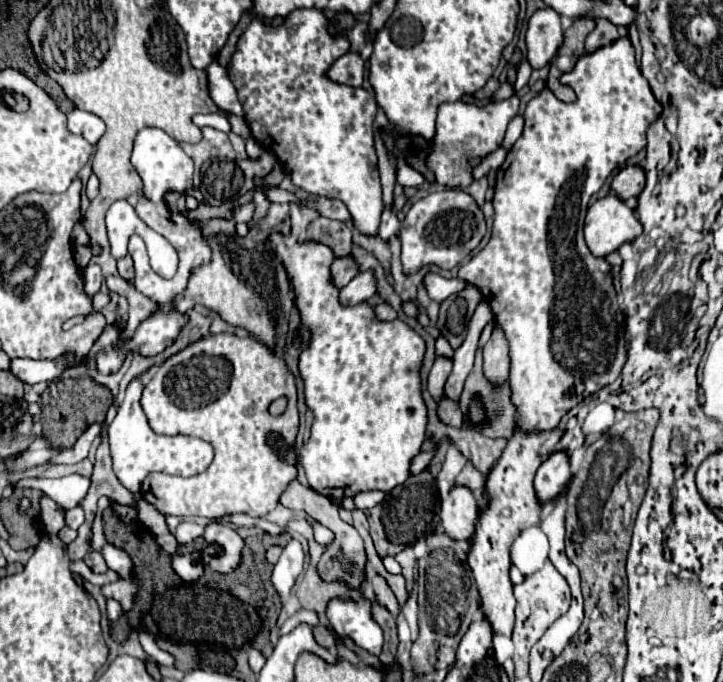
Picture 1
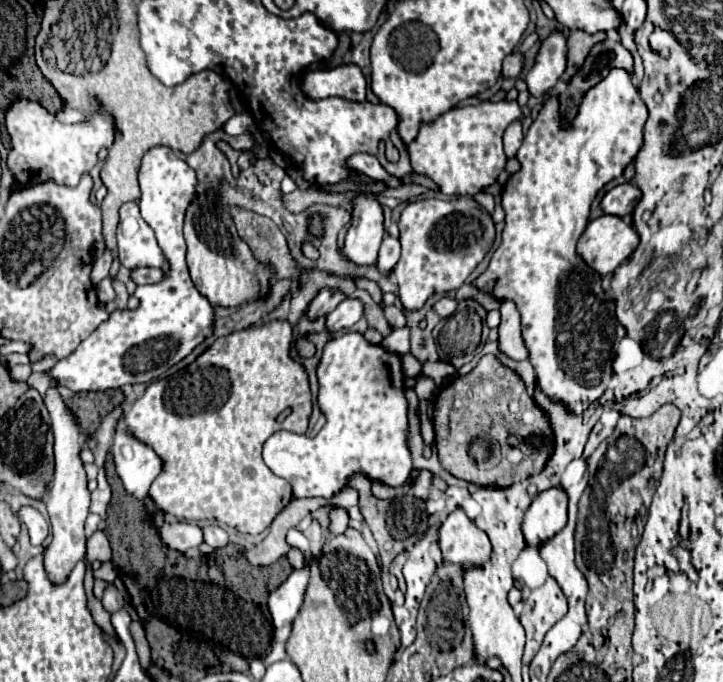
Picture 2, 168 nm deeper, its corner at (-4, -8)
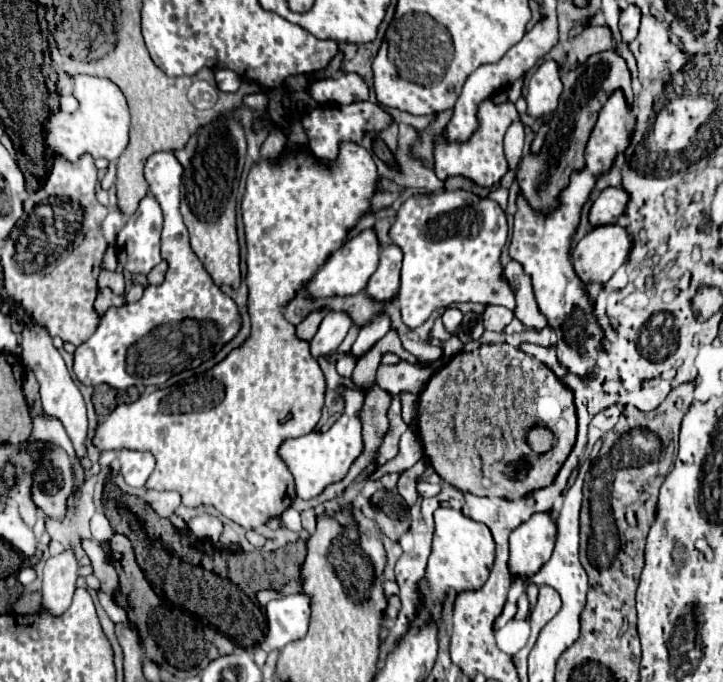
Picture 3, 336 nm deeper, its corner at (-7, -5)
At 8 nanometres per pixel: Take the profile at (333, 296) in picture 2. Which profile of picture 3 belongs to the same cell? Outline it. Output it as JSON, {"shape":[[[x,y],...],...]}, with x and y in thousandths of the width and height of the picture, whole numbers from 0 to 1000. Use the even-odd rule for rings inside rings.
{"shape":[[[441,453],[441,456],[430,456],[414,477],[411,477],[411,491],[422,500],[430,500],[441,474],[447,471],[447,465],[452,462],[452,453]]]}

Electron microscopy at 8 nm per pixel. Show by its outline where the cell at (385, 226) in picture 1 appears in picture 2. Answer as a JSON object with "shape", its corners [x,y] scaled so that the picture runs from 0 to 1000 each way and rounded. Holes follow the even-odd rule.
{"shape":[[[534,343],[528,352],[528,361],[526,361],[526,370],[523,370],[523,384],[520,384],[523,396],[528,402],[537,402],[548,390],[550,378],[553,378],[553,355]]]}

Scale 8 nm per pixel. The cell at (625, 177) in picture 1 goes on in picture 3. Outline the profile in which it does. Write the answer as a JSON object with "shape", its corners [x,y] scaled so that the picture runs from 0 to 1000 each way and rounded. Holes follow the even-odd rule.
{"shape":[[[840,274],[817,304],[817,312],[815,312],[817,330],[826,333],[840,327],[853,327],[867,298],[870,298],[870,283],[862,274]]]}

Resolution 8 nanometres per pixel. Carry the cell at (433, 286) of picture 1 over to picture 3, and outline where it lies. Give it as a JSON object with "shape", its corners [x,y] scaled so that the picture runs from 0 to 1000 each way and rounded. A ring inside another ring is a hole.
{"shape":[[[618,450],[618,453],[613,456],[610,468],[613,468],[615,479],[618,479],[618,482],[621,482],[624,488],[629,488],[629,482],[635,479],[635,474],[638,474],[638,468],[640,468],[640,459],[638,459],[635,453],[627,453],[627,450]]]}

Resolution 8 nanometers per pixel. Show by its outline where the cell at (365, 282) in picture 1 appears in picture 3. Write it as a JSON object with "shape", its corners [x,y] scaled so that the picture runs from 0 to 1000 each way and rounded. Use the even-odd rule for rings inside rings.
{"shape":[[[455,456],[447,474],[441,477],[441,485],[430,497],[433,523],[438,526],[444,521],[455,521],[458,515],[463,515],[472,506],[472,500],[477,497],[485,474],[488,468],[480,456]]]}

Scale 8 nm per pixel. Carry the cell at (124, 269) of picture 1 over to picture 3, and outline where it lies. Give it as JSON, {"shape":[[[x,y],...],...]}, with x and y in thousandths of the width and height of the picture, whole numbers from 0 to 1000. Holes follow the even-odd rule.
{"shape":[[[223,383],[220,389],[214,389],[214,391],[209,394],[209,400],[203,403],[206,418],[220,418],[220,415],[225,415],[225,409],[228,409],[228,397],[231,397],[231,386],[228,386],[228,383]]]}

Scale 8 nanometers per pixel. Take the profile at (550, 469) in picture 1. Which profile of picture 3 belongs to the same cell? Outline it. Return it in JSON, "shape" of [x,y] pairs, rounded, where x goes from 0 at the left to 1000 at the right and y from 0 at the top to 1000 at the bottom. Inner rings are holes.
{"shape":[[[748,749],[721,767],[704,787],[704,826],[712,846],[737,843],[765,811],[770,767],[762,752]]]}

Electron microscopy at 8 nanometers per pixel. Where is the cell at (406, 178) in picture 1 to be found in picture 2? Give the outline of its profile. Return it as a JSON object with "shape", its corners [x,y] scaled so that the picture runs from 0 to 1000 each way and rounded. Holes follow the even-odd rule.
{"shape":[[[490,226],[487,232],[481,232],[481,246],[506,255],[506,258],[512,258],[515,264],[526,264],[526,267],[537,270],[539,276],[553,273],[553,264],[545,261],[545,258],[539,258],[539,255],[523,240],[520,229],[515,229],[515,226]]]}

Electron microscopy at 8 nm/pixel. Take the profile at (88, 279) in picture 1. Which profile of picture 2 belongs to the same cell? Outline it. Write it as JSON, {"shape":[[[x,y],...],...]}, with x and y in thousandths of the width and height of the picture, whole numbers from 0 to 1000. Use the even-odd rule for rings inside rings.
{"shape":[[[144,364],[144,372],[141,372],[138,378],[133,378],[130,393],[127,393],[127,402],[124,402],[124,408],[127,408],[130,416],[136,416],[141,408],[149,405],[149,399],[152,399],[152,387],[155,387],[155,378],[158,378],[158,372],[155,372],[155,367],[149,367],[149,364]]]}

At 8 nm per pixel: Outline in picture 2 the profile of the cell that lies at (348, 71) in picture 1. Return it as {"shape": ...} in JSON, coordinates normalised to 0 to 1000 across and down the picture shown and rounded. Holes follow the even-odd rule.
{"shape":[[[492,94],[467,97],[459,103],[426,106],[418,114],[418,132],[426,144],[456,144],[470,141],[487,150],[506,147],[506,114]]]}

